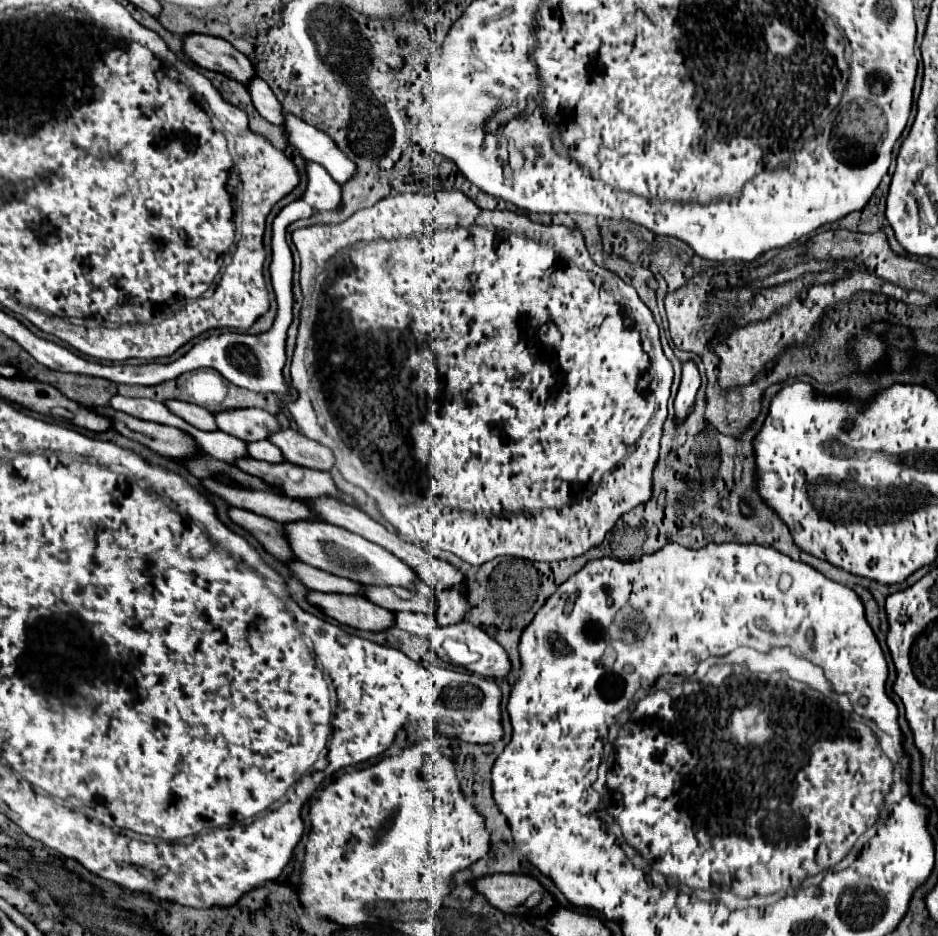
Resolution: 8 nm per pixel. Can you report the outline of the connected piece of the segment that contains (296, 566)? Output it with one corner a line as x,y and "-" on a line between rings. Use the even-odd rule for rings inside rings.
294,561
288,565
296,577
312,591
322,593
342,593
342,595
364,595
364,587
360,583
352,583
348,579
340,579
336,575
328,575
324,571
316,571
314,567
308,567
306,563

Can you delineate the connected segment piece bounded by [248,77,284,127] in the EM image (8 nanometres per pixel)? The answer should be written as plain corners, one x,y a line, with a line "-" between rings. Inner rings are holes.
260,77
252,79
252,87
248,87
248,93
252,95
254,107
256,111
272,125
284,125
284,109
278,103
276,95
272,93
272,89
268,87
268,83
264,83

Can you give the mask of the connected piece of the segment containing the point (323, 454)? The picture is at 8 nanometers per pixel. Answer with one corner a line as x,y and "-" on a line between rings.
282,429
270,435
270,441
282,451
288,463
316,469
316,471
330,471
334,467
332,451
292,429

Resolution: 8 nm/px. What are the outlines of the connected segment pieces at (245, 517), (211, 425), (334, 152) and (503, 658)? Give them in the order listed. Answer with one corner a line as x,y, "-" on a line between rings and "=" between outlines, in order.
230,507
228,513
234,523
250,531
264,545
264,549
272,553
278,561
288,563
292,559
298,559
290,549
290,543
286,539
286,529
278,521
272,521
268,517
262,517
262,515
256,515
252,511
238,509
238,507
=
176,399
172,403
166,403
166,407
176,413
178,417
182,417
184,421
188,421
190,425
196,425
202,431
216,431
216,419
214,413
206,411
204,407
196,407
192,403
176,403
=
286,115
284,131
288,133
288,141
304,153
308,161
322,165
336,183
344,185
356,175
356,163
350,161
326,133
304,123
302,119
296,119
294,115
=
464,621
464,623
442,627
436,631
436,637
442,637
442,643
444,643
444,639
454,637
454,639
466,643
472,653
480,655
480,659
476,663
466,665
466,669
472,673
478,673
488,679
500,679
510,673
512,665
510,665
510,659
508,659
504,647
500,647
488,633
480,631
480,627
476,627
472,623

